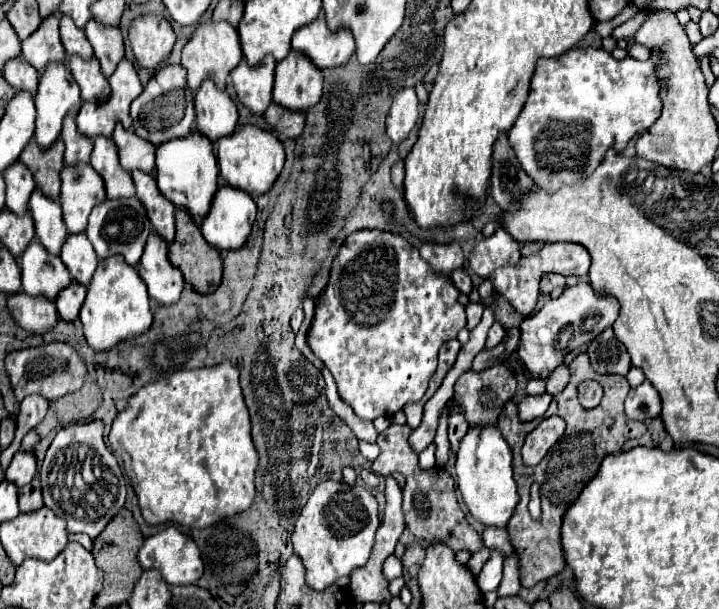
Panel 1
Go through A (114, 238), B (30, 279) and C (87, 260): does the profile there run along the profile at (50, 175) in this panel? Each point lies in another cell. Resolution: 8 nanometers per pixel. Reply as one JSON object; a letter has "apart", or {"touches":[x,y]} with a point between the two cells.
{"A":"apart","B":"apart","C":"apart"}

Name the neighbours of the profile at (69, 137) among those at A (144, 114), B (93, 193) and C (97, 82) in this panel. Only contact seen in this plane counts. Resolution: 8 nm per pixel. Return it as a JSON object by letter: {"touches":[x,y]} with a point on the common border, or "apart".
{"A":"apart","B":{"touches":[77,166]},"C":"apart"}

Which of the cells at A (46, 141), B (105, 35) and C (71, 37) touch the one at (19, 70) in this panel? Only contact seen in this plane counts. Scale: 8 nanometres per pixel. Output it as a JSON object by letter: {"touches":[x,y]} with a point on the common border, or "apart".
{"A":{"touches":[37,84]},"B":"apart","C":"apart"}

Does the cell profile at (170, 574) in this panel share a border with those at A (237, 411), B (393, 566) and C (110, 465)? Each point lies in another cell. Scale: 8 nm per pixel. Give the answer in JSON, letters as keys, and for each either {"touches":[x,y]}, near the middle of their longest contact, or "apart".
{"A":{"touches":[173,525]},"B":"apart","C":"apart"}

